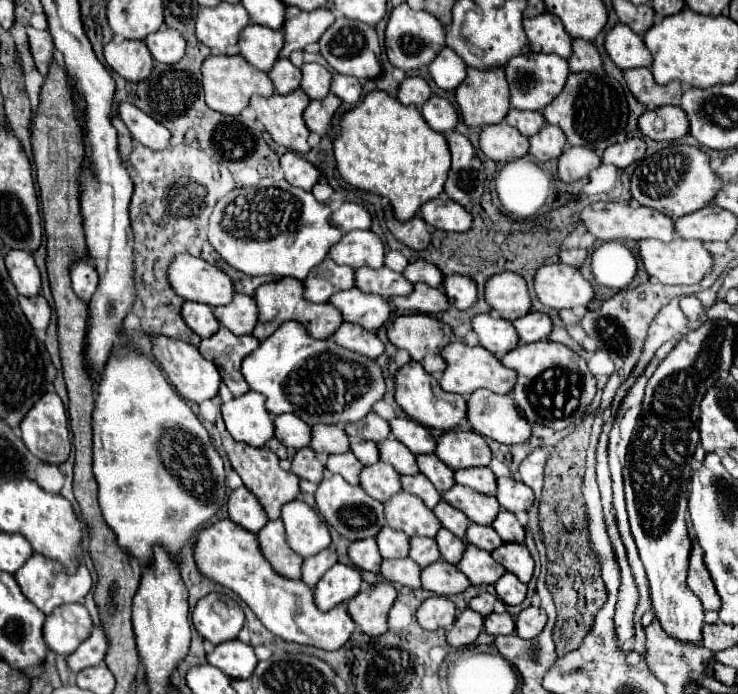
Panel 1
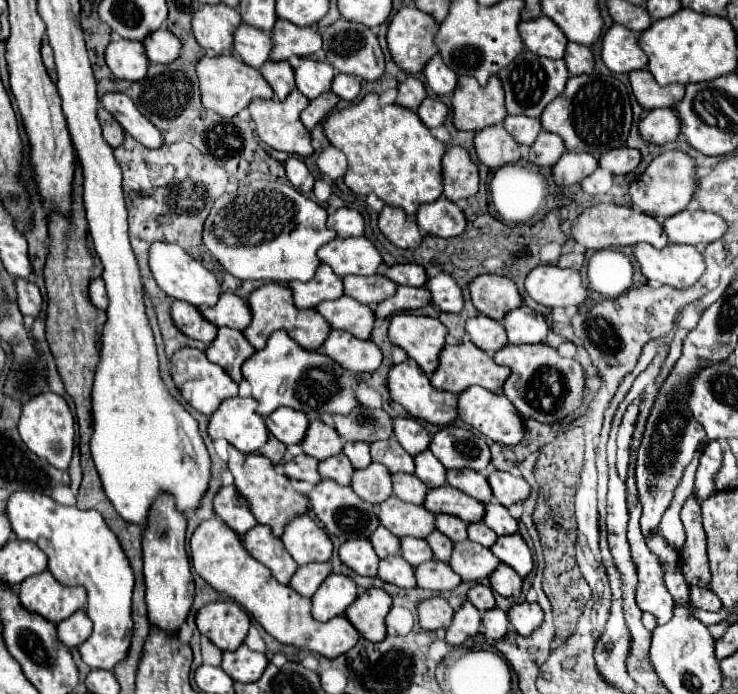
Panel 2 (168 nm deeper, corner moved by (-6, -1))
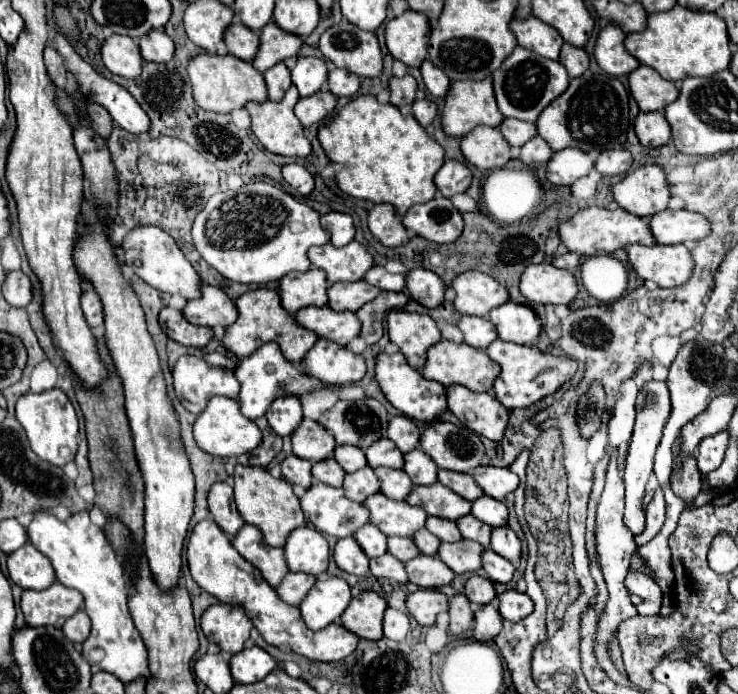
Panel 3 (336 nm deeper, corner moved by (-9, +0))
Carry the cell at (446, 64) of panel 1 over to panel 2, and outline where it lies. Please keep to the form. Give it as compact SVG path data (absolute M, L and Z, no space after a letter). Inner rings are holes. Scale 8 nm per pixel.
M436 54L424 68L428 86L436 92L436 94L450 94L456 88L458 76L452 74L452 70L448 70L448 66L444 66L444 60L440 58L440 54Z

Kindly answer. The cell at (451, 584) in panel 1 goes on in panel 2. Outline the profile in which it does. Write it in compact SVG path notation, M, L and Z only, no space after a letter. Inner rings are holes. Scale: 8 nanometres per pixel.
M430 560L416 566L416 580L420 588L436 592L450 592L462 582L460 576L446 562L440 560Z

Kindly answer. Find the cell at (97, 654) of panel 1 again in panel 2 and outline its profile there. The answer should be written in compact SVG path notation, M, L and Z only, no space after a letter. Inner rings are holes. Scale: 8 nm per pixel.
M32 490L12 494L12 498L8 498L6 516L20 540L34 542L48 556L48 570L58 582L66 586L80 584L88 590L86 614L94 622L94 632L78 650L90 668L112 670L122 658L126 658L130 646L130 638L124 644L124 636L126 630L132 628L130 598L134 586L134 574L118 538L110 532L96 510L62 506L50 496Z

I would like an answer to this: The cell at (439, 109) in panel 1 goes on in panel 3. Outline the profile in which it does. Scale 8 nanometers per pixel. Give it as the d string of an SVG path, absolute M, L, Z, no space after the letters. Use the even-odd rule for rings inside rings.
M421 99L421 101L415 101L413 103L413 117L417 119L419 125L427 127L437 115L437 105L429 99Z

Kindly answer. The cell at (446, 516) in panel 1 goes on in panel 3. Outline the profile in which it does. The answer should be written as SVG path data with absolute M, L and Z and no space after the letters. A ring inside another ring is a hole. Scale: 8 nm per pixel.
M427 517L427 525L425 525L435 537L439 537L439 541L459 541L459 529L455 525L455 521L449 519L441 519L441 517Z

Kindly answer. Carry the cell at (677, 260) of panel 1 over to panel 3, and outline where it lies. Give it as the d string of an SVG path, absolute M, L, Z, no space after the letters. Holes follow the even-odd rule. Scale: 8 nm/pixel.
M629 245L629 263L641 279L651 279L659 287L683 285L693 271L693 259L685 245Z

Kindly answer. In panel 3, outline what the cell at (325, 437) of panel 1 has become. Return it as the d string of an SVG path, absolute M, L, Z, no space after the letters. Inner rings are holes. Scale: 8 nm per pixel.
M303 419L301 425L291 433L291 449L293 455L315 463L333 455L335 439L327 429L319 427L317 421Z

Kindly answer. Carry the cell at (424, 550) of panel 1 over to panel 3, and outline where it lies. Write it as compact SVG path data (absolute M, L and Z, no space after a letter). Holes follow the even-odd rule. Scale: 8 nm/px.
M387 537L387 551L397 557L401 563L407 563L409 559L419 555L419 549L415 543L407 537Z

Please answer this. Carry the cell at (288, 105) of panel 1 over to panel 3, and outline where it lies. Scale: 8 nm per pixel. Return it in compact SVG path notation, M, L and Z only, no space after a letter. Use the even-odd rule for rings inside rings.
M291 85L287 89L285 97L277 103L265 101L265 103L247 103L245 105L251 115L251 131L267 151L271 151L275 155L283 155L283 157L307 157L311 153L311 143L303 137L303 125L299 123L299 119L293 113L293 107L297 101L299 101L299 93Z

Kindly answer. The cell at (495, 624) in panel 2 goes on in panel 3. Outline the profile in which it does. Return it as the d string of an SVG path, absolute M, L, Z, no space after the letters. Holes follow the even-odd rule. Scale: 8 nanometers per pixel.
M487 603L487 605L481 605L477 611L475 611L475 627L473 627L473 637L477 641L491 641L499 631L501 631L501 615L499 611L495 609L495 605Z

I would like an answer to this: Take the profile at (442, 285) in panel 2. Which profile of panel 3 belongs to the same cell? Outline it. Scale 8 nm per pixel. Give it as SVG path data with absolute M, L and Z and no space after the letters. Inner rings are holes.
M411 269L407 275L407 293L423 307L437 307L445 295L445 283L427 269Z

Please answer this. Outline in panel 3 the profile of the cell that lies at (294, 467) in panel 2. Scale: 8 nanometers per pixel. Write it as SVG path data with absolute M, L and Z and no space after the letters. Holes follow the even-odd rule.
M289 455L281 461L281 473L283 473L285 481L289 481L291 485L299 485L303 489L307 489L313 483L311 463L305 459L299 459L295 455Z

